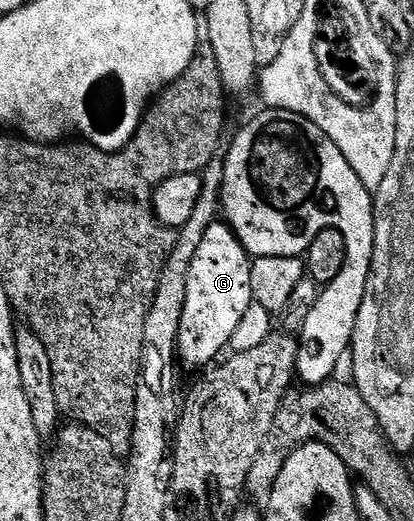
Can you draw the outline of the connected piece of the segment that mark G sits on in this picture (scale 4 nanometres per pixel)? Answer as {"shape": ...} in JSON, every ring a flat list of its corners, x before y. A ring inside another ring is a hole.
{"shape":[[225,221,215,222,208,232,204,232,204,240,200,240,196,256,192,256,188,300,184,300,184,320,180,320,178,352,185,365,187,362,190,366,209,367,215,361,213,358,229,347,236,328,240,328,240,320,244,320,244,312,248,312,254,302,251,261,251,255]]}

